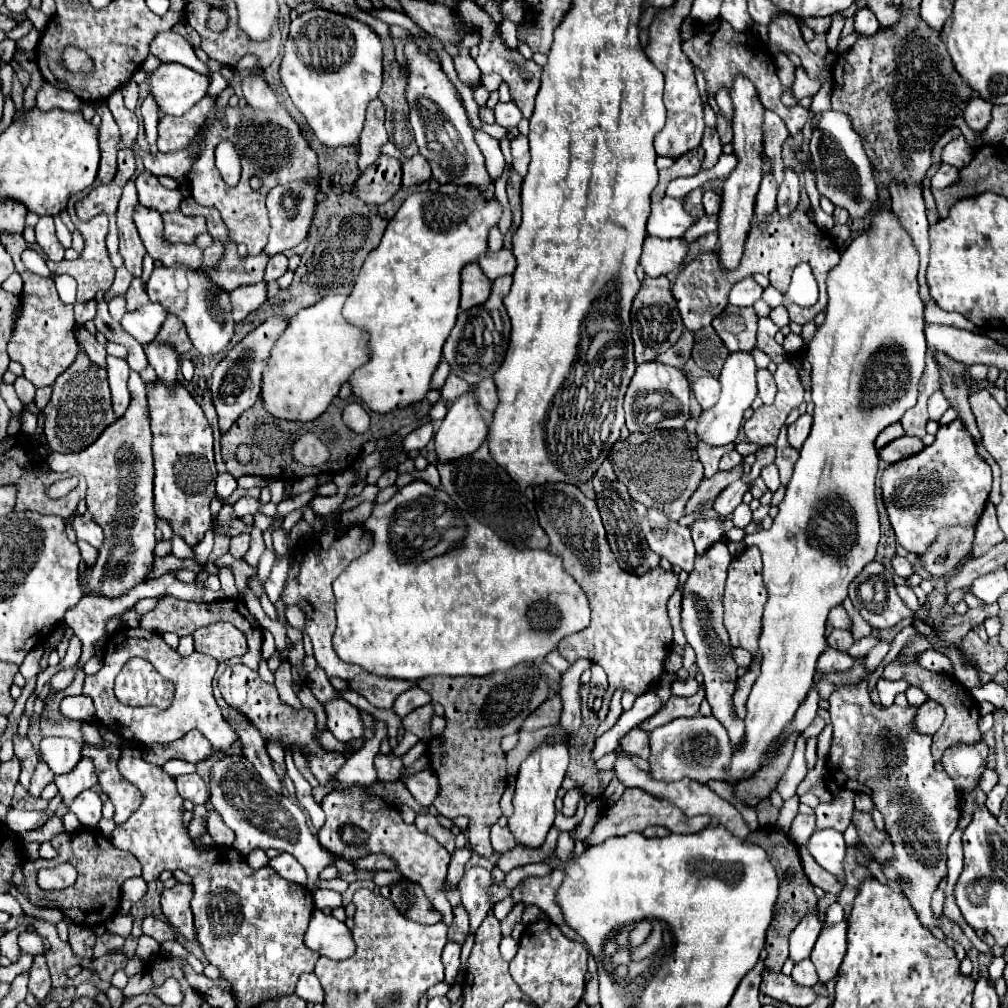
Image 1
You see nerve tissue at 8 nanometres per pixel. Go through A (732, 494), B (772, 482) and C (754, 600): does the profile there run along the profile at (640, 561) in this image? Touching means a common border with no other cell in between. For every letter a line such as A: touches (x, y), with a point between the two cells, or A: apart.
A: apart
B: apart
C: apart

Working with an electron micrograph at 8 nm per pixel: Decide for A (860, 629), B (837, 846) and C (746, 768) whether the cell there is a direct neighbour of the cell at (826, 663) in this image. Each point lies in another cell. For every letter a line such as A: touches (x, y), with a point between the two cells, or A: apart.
A: apart
B: apart
C: touches (818, 658)

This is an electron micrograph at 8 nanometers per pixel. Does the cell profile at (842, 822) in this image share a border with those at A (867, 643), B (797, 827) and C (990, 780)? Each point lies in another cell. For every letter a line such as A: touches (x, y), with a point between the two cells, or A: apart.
A: apart
B: touches (815, 822)
C: apart

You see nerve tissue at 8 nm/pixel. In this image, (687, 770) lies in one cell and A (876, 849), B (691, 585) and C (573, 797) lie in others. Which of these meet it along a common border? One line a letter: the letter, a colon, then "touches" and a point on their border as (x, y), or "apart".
A: apart
B: touches (723, 726)
C: apart

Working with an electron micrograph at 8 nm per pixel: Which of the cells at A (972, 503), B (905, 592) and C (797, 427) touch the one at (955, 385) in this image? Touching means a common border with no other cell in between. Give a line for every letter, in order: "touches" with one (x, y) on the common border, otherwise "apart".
A: touches (968, 431)
B: apart
C: apart

